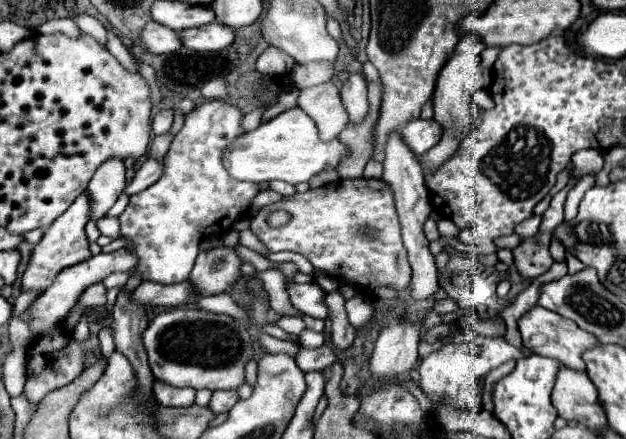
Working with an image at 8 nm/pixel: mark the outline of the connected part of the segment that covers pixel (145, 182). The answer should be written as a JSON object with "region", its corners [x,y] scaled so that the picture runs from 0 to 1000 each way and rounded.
{"region":[[[230,364],[230,369],[224,374],[224,383],[217,387],[211,415],[201,424],[198,437],[201,437],[204,446],[220,442],[220,437],[227,437],[230,428],[243,424],[256,401],[259,401],[259,369],[256,369],[256,364]]]}

